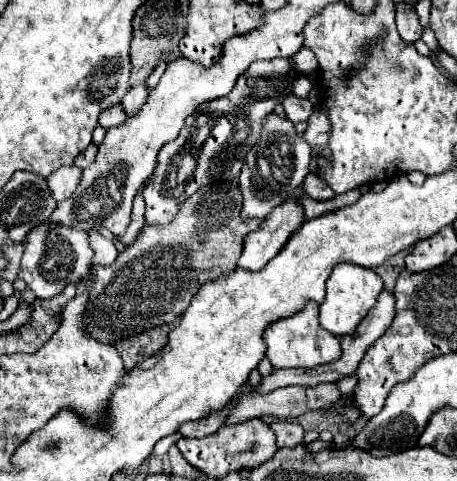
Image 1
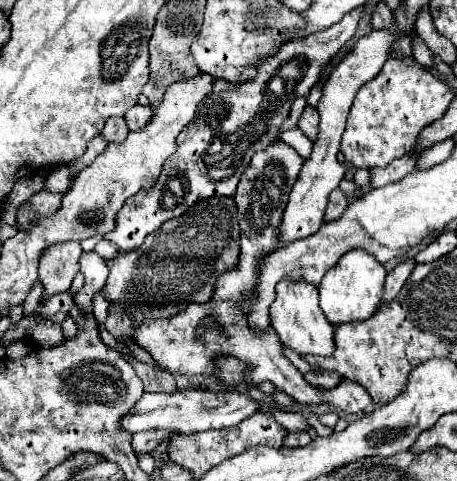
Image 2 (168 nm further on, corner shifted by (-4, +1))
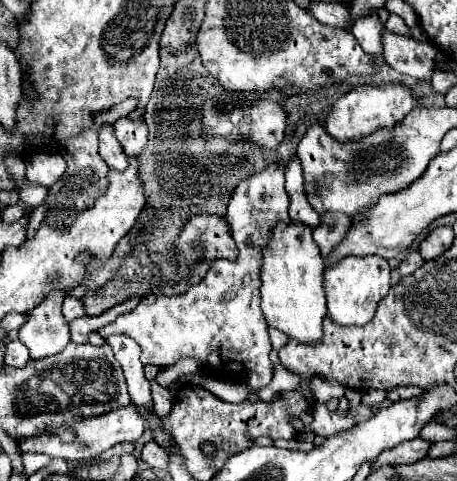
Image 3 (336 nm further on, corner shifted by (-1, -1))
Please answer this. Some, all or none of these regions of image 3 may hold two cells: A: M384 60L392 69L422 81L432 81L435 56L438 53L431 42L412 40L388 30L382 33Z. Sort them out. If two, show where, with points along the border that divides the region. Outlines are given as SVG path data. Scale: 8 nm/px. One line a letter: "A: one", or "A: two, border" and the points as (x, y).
A: one

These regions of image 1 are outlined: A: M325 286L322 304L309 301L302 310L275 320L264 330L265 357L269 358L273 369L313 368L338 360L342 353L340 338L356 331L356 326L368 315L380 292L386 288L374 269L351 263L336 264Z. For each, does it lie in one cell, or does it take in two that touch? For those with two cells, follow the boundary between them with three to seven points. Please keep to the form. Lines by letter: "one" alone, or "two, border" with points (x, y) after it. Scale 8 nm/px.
A: two, border (319, 305), (318, 322), (328, 332), (333, 333), (339, 338)

